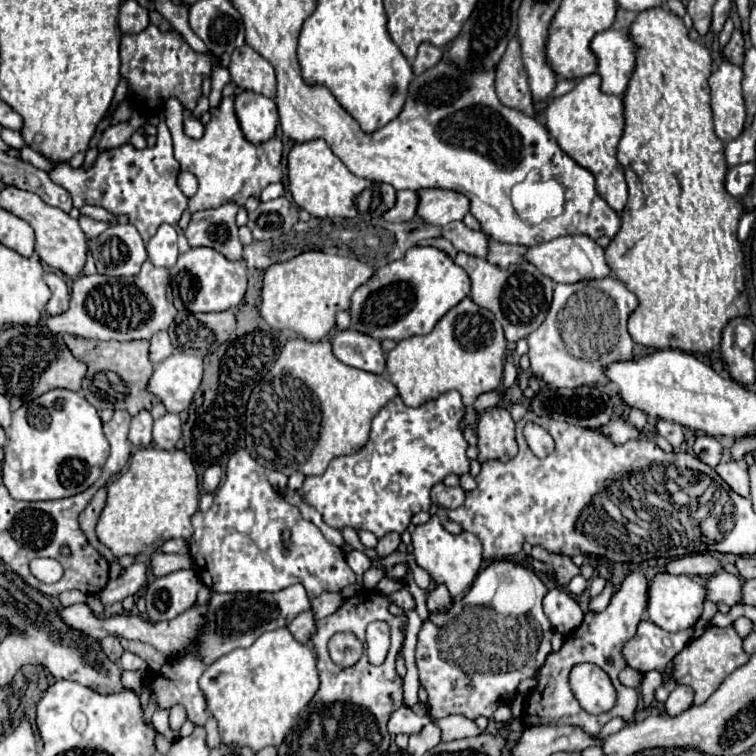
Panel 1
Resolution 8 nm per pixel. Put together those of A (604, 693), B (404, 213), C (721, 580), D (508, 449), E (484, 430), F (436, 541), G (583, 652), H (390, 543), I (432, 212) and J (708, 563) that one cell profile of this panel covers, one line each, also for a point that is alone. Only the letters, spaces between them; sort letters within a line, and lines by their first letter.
A
B
C
D E
F
G
H
I
J

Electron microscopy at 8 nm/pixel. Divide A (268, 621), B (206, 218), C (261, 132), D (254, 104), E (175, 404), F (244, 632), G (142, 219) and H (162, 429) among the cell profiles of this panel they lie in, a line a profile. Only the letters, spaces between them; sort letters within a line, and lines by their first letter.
A F
B
C D
E
G
H

